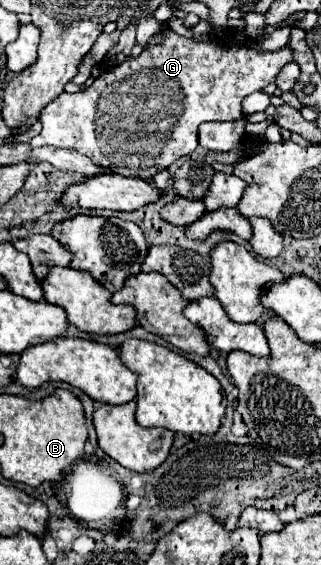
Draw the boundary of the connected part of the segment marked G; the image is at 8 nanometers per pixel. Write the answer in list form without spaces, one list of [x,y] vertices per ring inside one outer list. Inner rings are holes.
[[[166,30],[164,32],[164,38],[160,44],[154,44],[150,48],[144,48],[140,56],[128,56],[124,62],[120,62],[118,66],[102,72],[94,82],[92,86],[88,86],[86,90],[82,92],[76,92],[76,94],[60,94],[58,98],[54,98],[42,112],[40,112],[40,122],[42,122],[42,132],[38,136],[34,136],[30,140],[32,146],[56,146],[56,148],[72,148],[80,154],[86,154],[90,156],[96,164],[108,168],[110,172],[116,172],[120,176],[130,176],[130,178],[152,178],[156,172],[160,172],[162,168],[168,168],[172,162],[176,162],[178,158],[186,156],[186,154],[192,154],[198,146],[198,126],[202,122],[208,122],[208,120],[214,120],[214,122],[226,122],[226,120],[238,120],[244,116],[242,112],[242,100],[256,92],[256,90],[264,90],[268,84],[274,84],[276,82],[276,74],[280,72],[280,68],[290,62],[294,56],[294,50],[290,46],[284,46],[276,52],[262,52],[262,50],[256,50],[254,46],[250,46],[248,40],[238,40],[234,36],[234,32],[226,32],[222,38],[212,38],[208,42],[196,42],[192,38],[184,38],[172,30]]]

